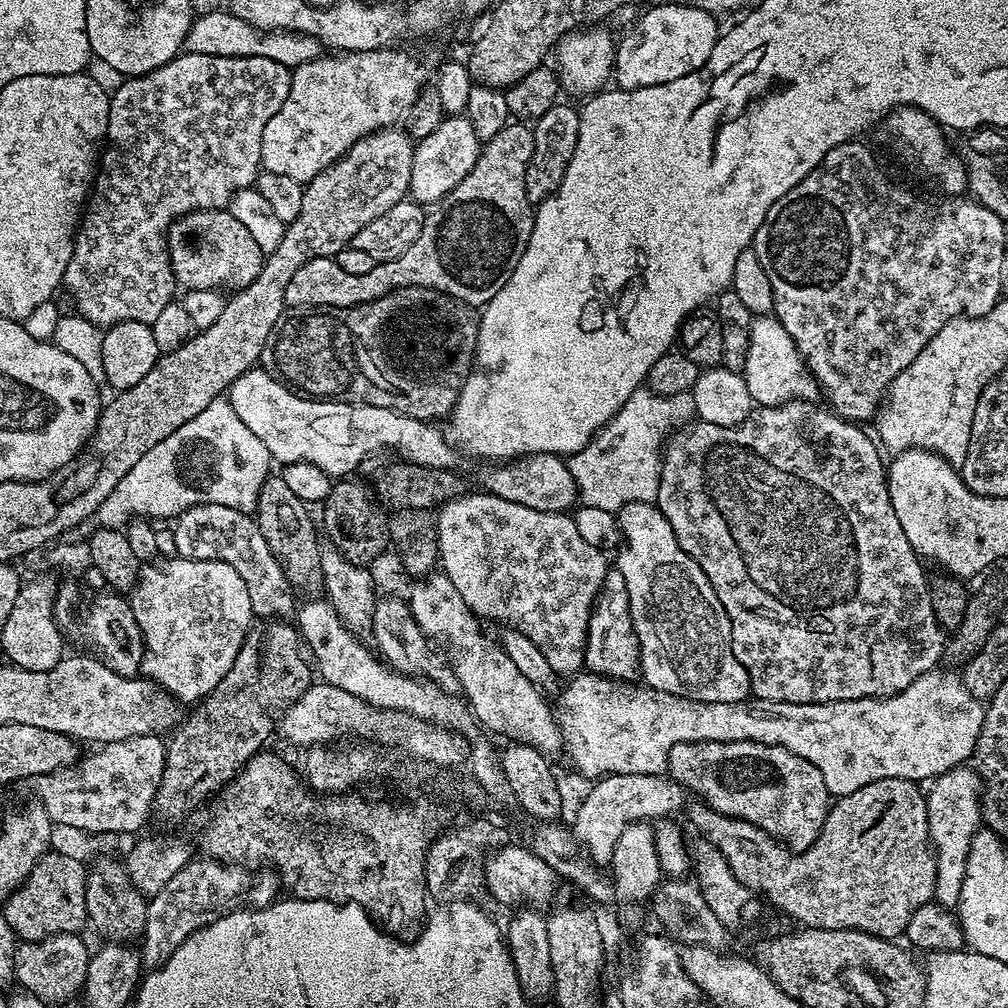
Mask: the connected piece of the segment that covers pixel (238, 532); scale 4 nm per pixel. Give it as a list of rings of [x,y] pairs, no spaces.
[[[203,504],[192,507],[177,517],[173,527],[174,546],[177,550],[175,553],[181,559],[224,561],[238,570],[249,591],[251,610],[255,617],[264,620],[283,619],[295,613],[294,587],[280,561],[266,544],[266,539],[253,515],[234,510],[233,507]]]

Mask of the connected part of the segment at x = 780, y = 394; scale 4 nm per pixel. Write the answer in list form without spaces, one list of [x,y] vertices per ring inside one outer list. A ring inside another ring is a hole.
[[[772,314],[755,317],[752,321],[742,375],[752,395],[753,405],[761,408],[778,406],[791,400],[816,402],[822,396],[820,385],[804,365],[804,359],[794,346],[790,334],[786,334],[786,330]]]

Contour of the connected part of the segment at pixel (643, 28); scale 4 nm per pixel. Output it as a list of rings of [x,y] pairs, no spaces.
[[[691,3],[656,4],[646,12],[641,11],[632,21],[624,37],[619,37],[616,45],[616,62],[614,65],[614,84],[617,88],[638,90],[642,86],[662,86],[662,82],[674,82],[686,74],[696,72],[710,58],[718,39],[716,32],[717,17],[713,13],[692,7]]]

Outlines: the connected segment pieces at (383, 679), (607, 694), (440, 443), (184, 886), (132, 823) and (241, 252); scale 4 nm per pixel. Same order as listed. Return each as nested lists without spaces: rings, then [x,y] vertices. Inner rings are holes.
[[[327,599],[312,600],[304,605],[301,603],[298,608],[299,616],[301,637],[323,683],[338,686],[338,690],[346,690],[346,694],[362,698],[376,708],[386,708],[389,712],[405,712],[408,716],[416,716],[419,720],[439,724],[451,730],[464,730],[467,726],[468,720],[470,721],[470,709],[459,695],[445,692],[427,678],[397,672],[371,647],[368,649],[361,637],[347,628],[334,605]]]
[[[581,670],[571,677],[561,687],[560,695],[554,700],[554,715],[556,723],[560,726],[560,739],[562,741],[563,751],[568,751],[570,759],[576,763],[576,768],[584,776],[591,778],[600,778],[605,774],[614,775],[626,774],[644,774],[661,775],[668,770],[668,751],[679,744],[697,744],[698,742],[762,742],[770,746],[782,746],[790,750],[790,754],[798,754],[798,758],[806,758],[810,766],[818,766],[822,770],[824,781],[828,787],[829,793],[833,797],[849,796],[854,794],[854,790],[862,790],[862,786],[870,786],[870,782],[878,782],[886,778],[898,778],[899,780],[914,780],[917,782],[932,782],[937,776],[946,774],[952,768],[963,765],[965,762],[973,759],[975,744],[978,742],[979,732],[982,730],[983,718],[985,714],[985,705],[979,696],[976,696],[970,690],[966,690],[963,679],[956,676],[955,671],[944,670],[940,672],[933,670],[922,674],[906,690],[902,690],[893,696],[875,696],[874,698],[858,698],[857,700],[839,700],[838,702],[826,702],[825,704],[795,704],[794,702],[774,702],[773,700],[758,700],[749,698],[739,700],[738,702],[698,702],[690,698],[682,698],[674,694],[666,694],[662,690],[654,690],[647,686],[639,686],[632,682],[625,682],[619,679],[612,679],[608,676],[599,676],[596,673],[587,670]]]
[[[255,366],[244,372],[226,392],[226,399],[231,404],[234,414],[250,426],[250,431],[257,438],[266,442],[266,450],[270,450],[273,461],[285,466],[292,463],[312,463],[318,466],[331,478],[344,478],[352,472],[367,456],[380,452],[383,448],[393,448],[397,457],[403,458],[418,466],[455,469],[458,449],[446,435],[443,427],[427,420],[410,418],[401,412],[378,406],[346,404],[342,399],[315,399],[304,394],[297,394],[287,383],[281,382],[271,371],[263,372]]]
[[[204,856],[190,860],[174,874],[162,890],[148,900],[146,926],[140,940],[143,967],[160,968],[198,929],[212,924],[222,913],[237,911],[244,902],[244,871],[243,865]]]
[[[159,735],[132,737],[129,740],[116,741],[97,747],[93,756],[79,763],[77,770],[71,771],[67,779],[64,774],[53,774],[35,777],[34,784],[38,792],[37,799],[41,807],[47,810],[53,825],[66,826],[82,834],[97,836],[100,834],[136,834],[153,815],[154,802],[160,783],[164,778],[165,741]]]
[[[228,210],[187,212],[168,227],[168,254],[181,289],[237,290],[254,282],[264,266],[266,253]],[[225,284],[225,286],[223,285]],[[228,287],[228,288],[227,288]]]

